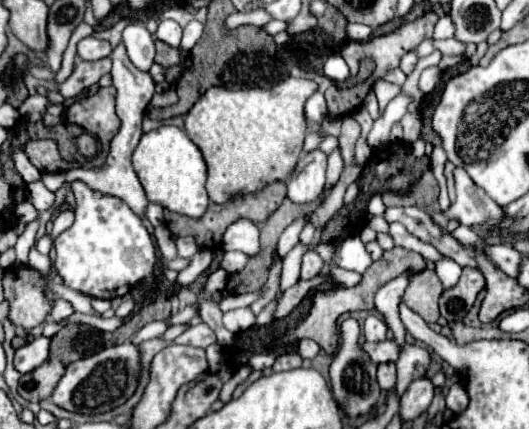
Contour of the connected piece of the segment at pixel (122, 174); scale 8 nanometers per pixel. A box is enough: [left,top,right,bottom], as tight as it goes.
[42,45,154,215]

